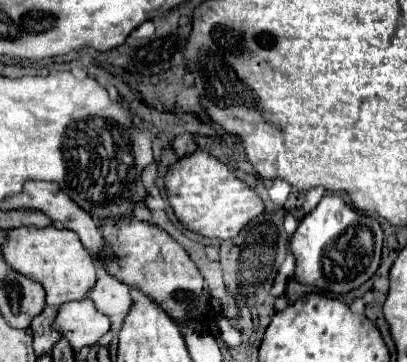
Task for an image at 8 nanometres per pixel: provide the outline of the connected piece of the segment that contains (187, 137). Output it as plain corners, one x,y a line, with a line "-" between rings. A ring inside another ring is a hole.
177,134
175,140
173,140
173,144
171,144
171,148
173,148
173,152
177,156
185,156
185,154
191,154
191,152
197,150
191,134

